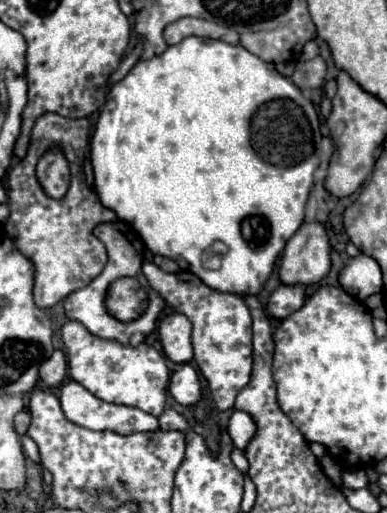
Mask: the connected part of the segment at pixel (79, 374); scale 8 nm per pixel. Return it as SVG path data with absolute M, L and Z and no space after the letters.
M67 321L61 333L67 349L69 377L81 383L95 397L117 405L139 407L156 417L168 407L165 405L170 372L166 360L155 347L147 343L139 343L137 347L131 347L119 341L101 339L97 335L91 335L79 321Z

